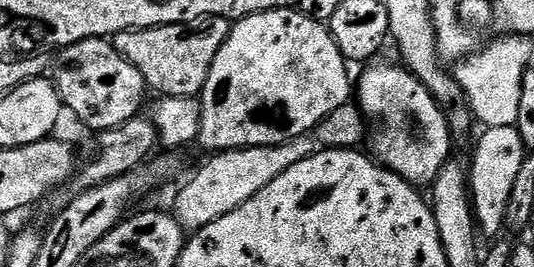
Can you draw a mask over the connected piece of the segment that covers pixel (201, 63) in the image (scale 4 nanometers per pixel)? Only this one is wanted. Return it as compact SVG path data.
M209 17L202 23L185 25L158 25L148 29L130 29L116 33L113 44L116 51L141 71L148 90L165 97L198 98L205 87L209 67L217 51L227 42L232 22L225 17Z

